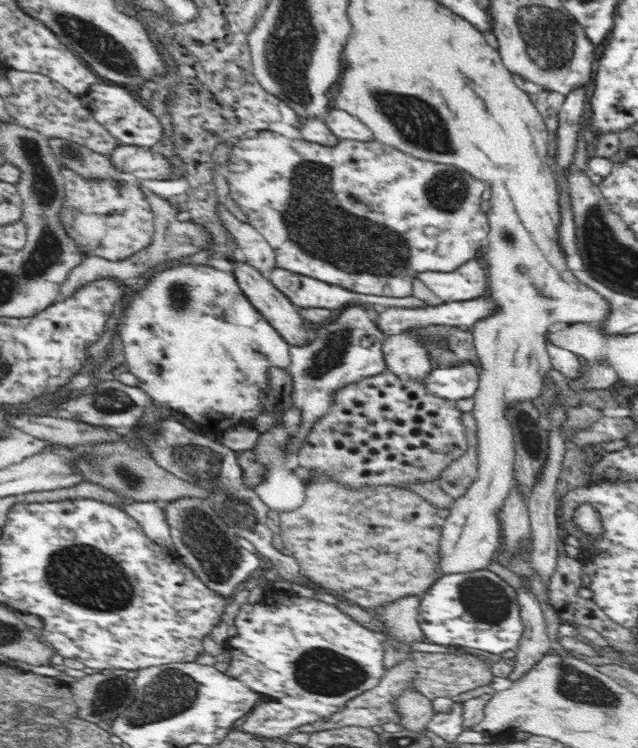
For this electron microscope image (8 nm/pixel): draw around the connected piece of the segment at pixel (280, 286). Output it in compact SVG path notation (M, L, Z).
M275 268L272 271L268 272L266 275L268 281L274 285L274 287L284 296L286 296L292 304L294 304L299 309L307 308L325 308L328 310L334 309L345 309L354 305L376 305L386 304L389 307L396 308L422 308L424 307L425 302L420 299L417 299L414 296L408 296L404 298L394 298L387 297L382 298L380 296L372 296L368 294L359 294L358 292L351 292L350 290L345 290L340 286L335 286L334 284L327 284L326 282L321 282L320 280L315 280L308 276L303 276L302 274L295 274L290 270L284 270L282 268Z

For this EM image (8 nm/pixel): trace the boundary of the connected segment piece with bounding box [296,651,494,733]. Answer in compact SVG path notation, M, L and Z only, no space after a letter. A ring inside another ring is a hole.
M414 651L403 656L396 665L390 667L380 679L380 682L370 690L355 696L344 704L342 710L336 714L326 716L318 722L298 726L297 732L316 732L336 729L338 726L361 726L372 728L382 726L388 722L398 723L400 713L394 709L394 700L406 692L408 688L416 688L430 700L438 696L446 696L455 700L457 696L466 691L488 685L494 677L491 671L492 662L482 657L466 653L428 653Z

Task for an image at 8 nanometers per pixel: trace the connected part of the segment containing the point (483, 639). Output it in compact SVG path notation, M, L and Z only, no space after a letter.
M487 569L440 576L421 596L419 625L428 642L446 647L464 646L498 655L506 650L515 651L524 632L516 589Z

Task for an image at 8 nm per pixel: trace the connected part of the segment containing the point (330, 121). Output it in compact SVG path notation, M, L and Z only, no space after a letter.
M332 108L323 120L339 139L358 140L360 142L374 140L368 125L344 110Z

